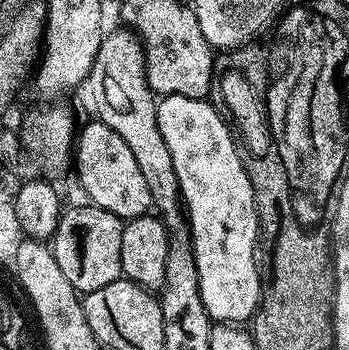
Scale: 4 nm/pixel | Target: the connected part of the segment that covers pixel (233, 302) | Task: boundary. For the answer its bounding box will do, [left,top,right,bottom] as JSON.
[157,94,261,324]

